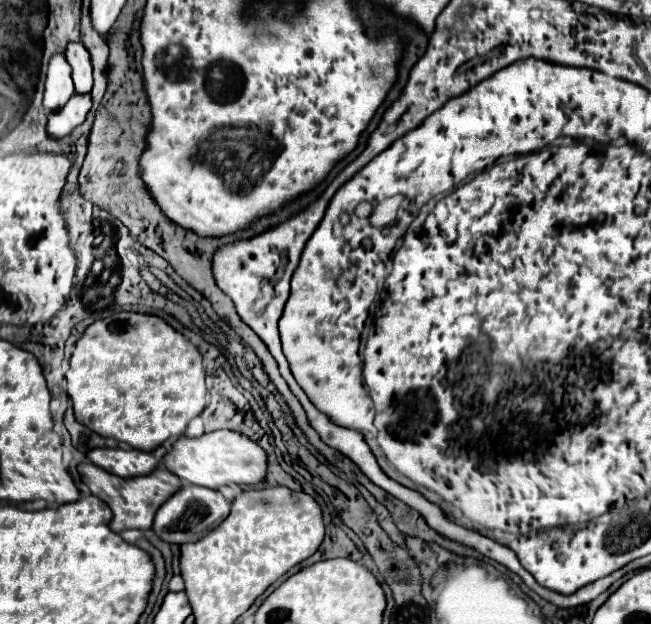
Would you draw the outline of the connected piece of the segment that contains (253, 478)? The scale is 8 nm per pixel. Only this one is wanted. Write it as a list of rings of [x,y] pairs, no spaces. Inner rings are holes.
[[[231,430],[207,432],[199,438],[181,436],[173,444],[171,452],[167,452],[167,456],[163,458],[163,464],[169,472],[177,474],[181,480],[213,490],[225,484],[257,484],[265,478],[267,470],[265,452],[247,436]]]

